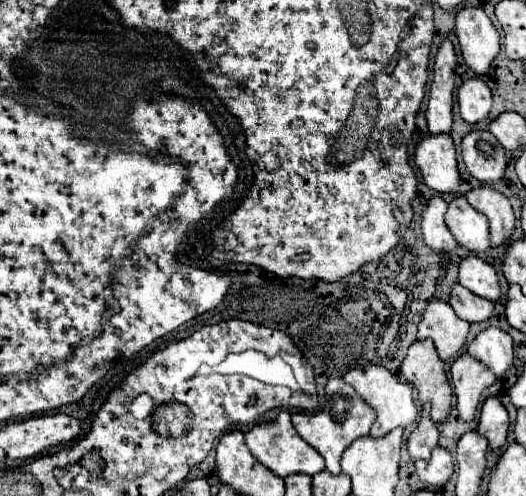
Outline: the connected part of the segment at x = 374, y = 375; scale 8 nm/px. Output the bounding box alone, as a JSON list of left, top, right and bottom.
[344,364,418,438]

